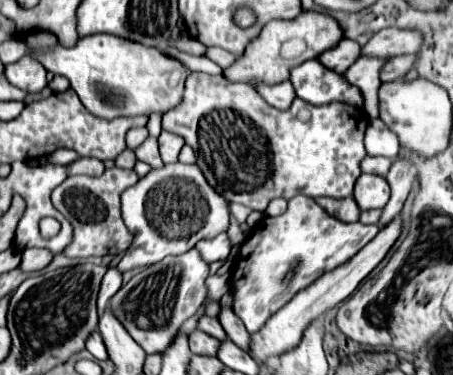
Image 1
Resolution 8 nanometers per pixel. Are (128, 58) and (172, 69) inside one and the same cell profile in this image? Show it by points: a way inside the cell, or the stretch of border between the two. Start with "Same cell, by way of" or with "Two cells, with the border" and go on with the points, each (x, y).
Same cell, by way of (150, 67)

